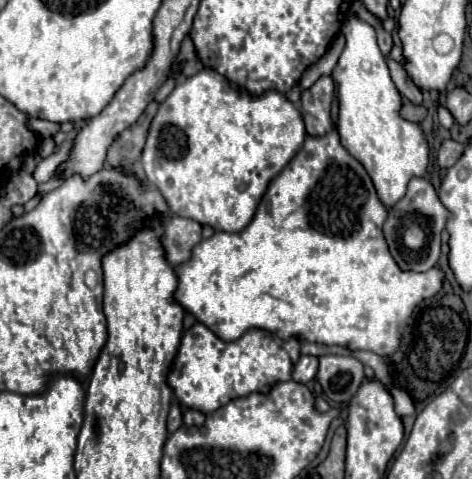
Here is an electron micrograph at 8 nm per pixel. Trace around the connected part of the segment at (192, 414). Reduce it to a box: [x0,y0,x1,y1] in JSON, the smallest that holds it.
[184,409,204,427]

